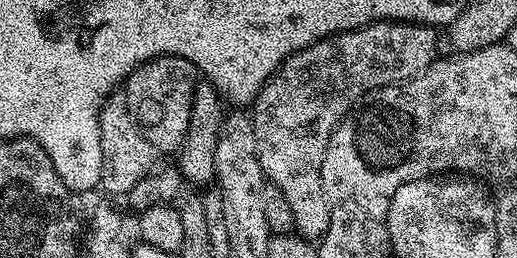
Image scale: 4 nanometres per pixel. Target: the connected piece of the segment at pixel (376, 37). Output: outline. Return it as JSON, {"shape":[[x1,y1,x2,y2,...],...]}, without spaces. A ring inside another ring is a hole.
{"shape":[[372,21,358,29,333,33,291,54,257,92,257,98,251,103,251,116,261,170,275,187,279,187,279,191,283,191,287,204,291,206,291,215,295,215,294,230,306,241,316,242,327,231,329,208,323,195,321,168,333,130,341,118,347,116,349,110,372,89,409,81,436,61,439,56,437,33,434,26,416,25,414,21]]}

